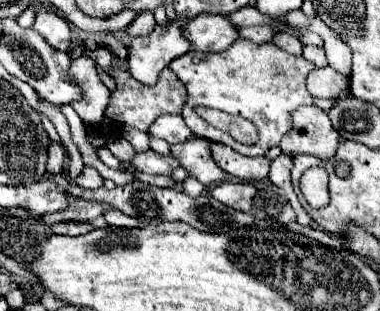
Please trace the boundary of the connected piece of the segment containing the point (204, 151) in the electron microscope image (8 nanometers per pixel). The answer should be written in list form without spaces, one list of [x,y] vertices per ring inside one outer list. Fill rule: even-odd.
[[[189,137],[179,145],[171,145],[171,155],[177,157],[181,167],[185,167],[189,175],[199,179],[203,185],[211,185],[227,177],[227,173],[213,161],[207,139]]]

